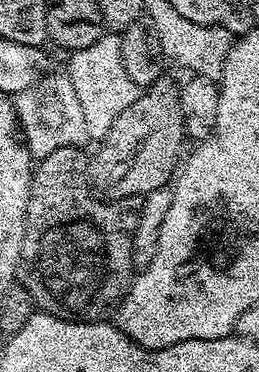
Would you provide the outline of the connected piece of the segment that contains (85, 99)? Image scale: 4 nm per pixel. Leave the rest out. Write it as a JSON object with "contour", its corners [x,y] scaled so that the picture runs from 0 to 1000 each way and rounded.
{"contour":[[[409,86],[394,102],[317,129],[290,132],[266,151],[259,202],[297,245],[301,274],[317,282],[340,363],[351,374],[390,376],[421,355],[440,320],[471,306],[506,277],[525,274],[544,239],[486,196],[471,169],[467,108],[452,89]]]}

